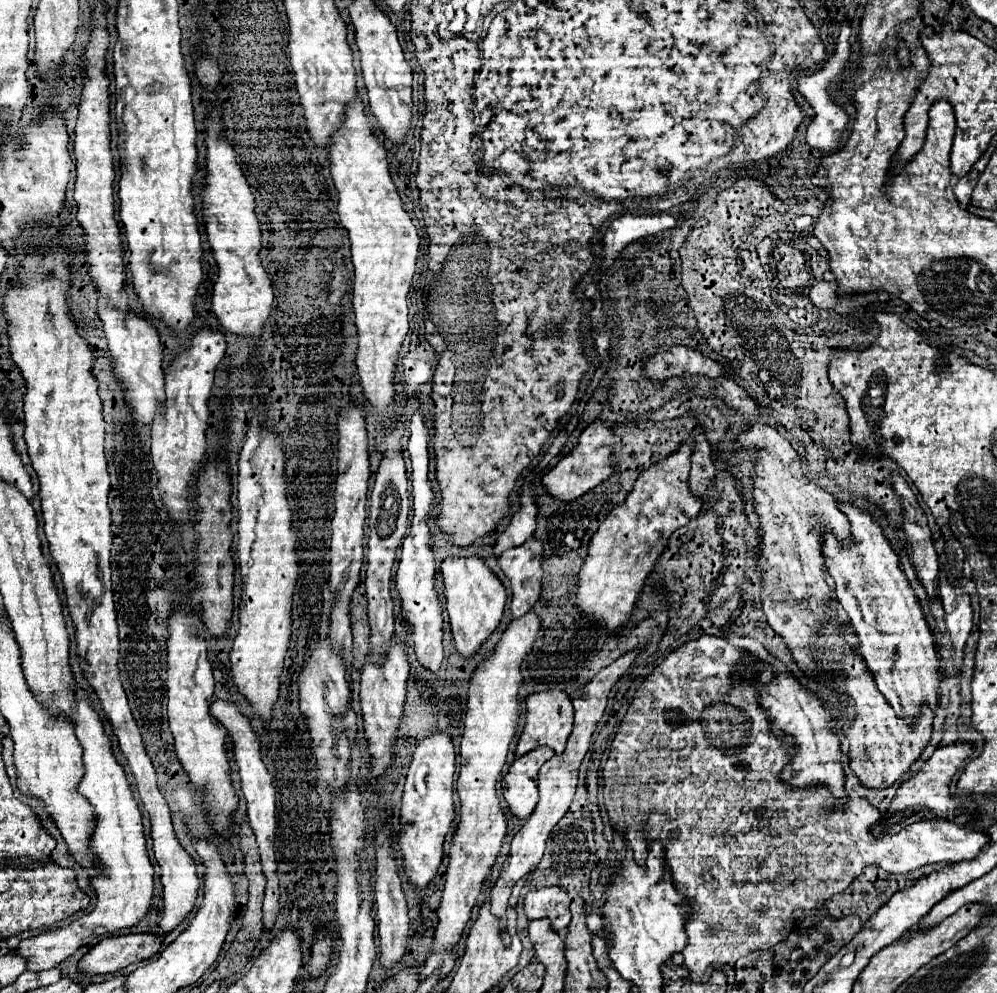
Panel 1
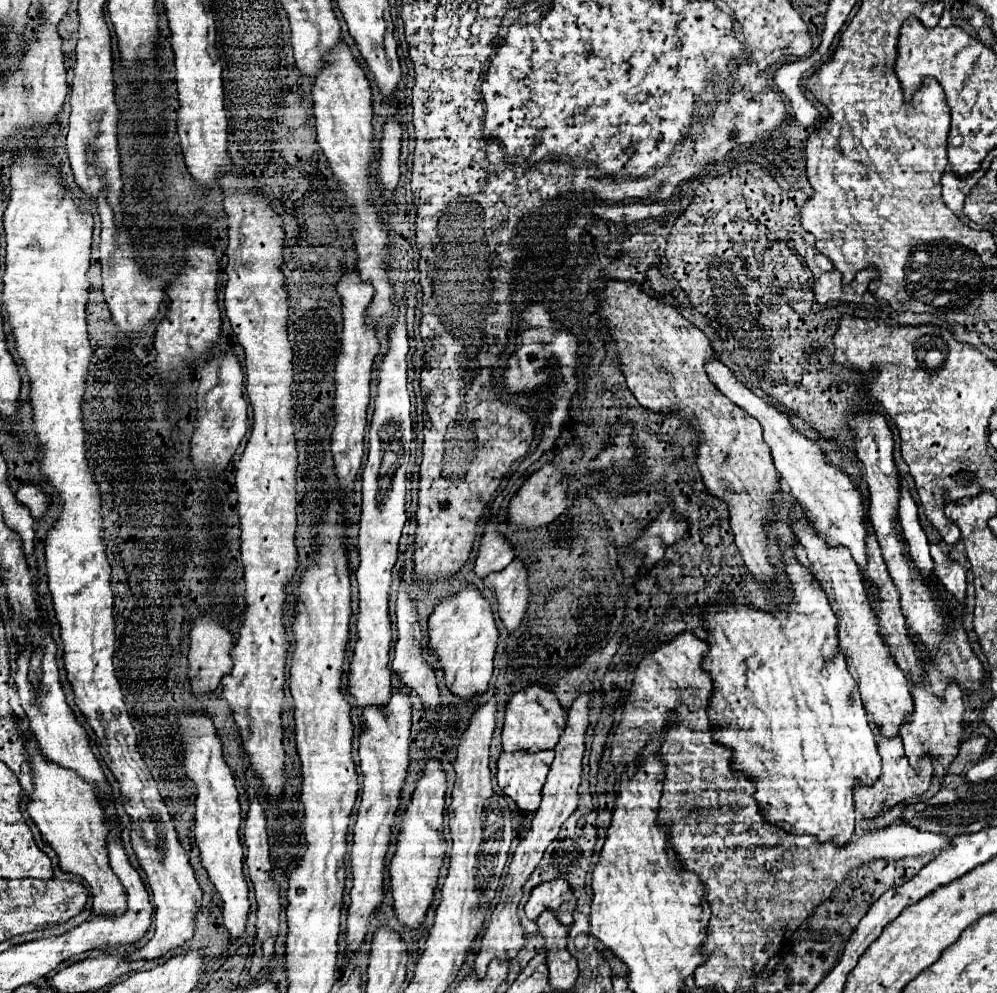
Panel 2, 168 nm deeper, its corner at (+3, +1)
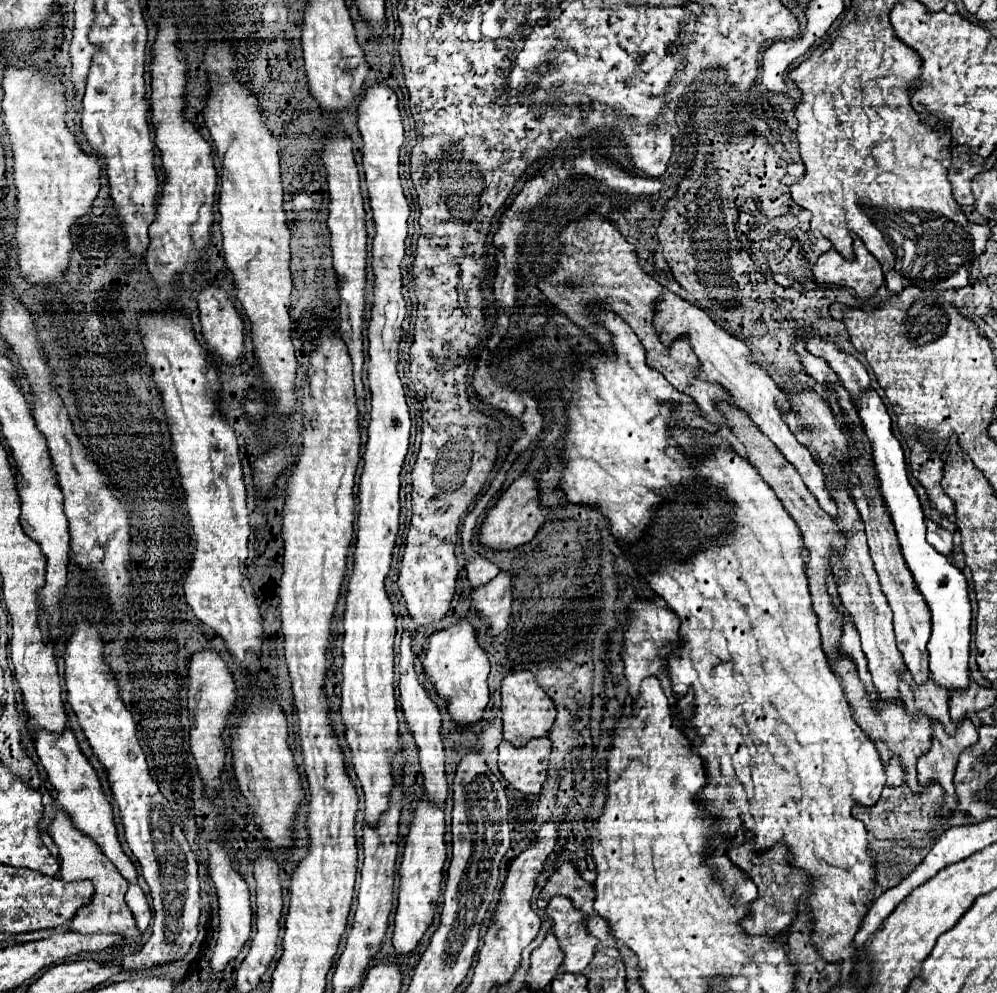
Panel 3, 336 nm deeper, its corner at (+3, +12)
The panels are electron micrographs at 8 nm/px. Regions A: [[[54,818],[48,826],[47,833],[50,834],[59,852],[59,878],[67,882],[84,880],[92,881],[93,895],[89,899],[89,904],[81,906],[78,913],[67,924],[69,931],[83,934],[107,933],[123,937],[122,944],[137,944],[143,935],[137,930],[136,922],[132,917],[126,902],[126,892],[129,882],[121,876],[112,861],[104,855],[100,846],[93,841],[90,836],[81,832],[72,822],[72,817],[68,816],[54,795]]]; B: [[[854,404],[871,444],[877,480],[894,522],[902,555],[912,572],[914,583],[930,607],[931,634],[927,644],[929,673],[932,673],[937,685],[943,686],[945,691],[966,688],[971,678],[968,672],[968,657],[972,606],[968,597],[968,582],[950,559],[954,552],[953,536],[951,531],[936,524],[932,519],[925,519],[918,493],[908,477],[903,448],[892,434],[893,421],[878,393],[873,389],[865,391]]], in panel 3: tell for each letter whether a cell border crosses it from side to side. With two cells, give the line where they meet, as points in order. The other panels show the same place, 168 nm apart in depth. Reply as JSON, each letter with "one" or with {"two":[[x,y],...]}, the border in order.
{"A":"one","B":{"two":[[925,519],[926,540],[940,553],[949,558]]}}

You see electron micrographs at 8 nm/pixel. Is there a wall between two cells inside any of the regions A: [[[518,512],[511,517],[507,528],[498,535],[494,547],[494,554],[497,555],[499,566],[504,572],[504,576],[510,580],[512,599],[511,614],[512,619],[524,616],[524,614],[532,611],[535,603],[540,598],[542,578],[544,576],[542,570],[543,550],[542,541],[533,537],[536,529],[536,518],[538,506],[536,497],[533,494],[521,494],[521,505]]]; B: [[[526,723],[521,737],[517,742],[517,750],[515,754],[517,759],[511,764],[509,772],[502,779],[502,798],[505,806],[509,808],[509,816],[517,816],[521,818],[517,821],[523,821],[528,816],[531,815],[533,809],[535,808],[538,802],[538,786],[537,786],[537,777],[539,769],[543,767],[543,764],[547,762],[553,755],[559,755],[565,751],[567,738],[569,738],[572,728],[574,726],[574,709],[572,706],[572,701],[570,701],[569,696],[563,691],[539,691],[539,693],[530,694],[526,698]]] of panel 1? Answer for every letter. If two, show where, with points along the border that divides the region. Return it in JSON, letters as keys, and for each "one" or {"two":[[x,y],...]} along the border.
{"A":{"two":[[532,537],[521,544],[505,549],[497,556]]},"B":{"two":[[555,754],[547,745],[541,745],[517,757]]}}

